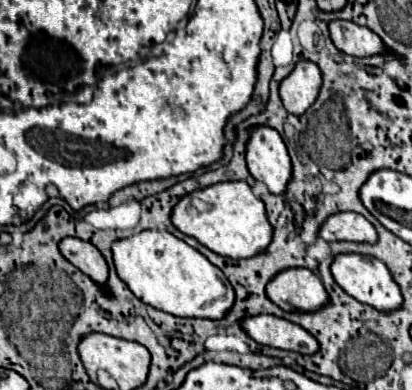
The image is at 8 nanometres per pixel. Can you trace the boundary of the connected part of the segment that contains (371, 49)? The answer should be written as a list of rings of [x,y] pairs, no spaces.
[[[332,20],[328,22],[328,30],[334,46],[350,56],[372,56],[384,52],[382,40],[372,30],[354,22]]]

